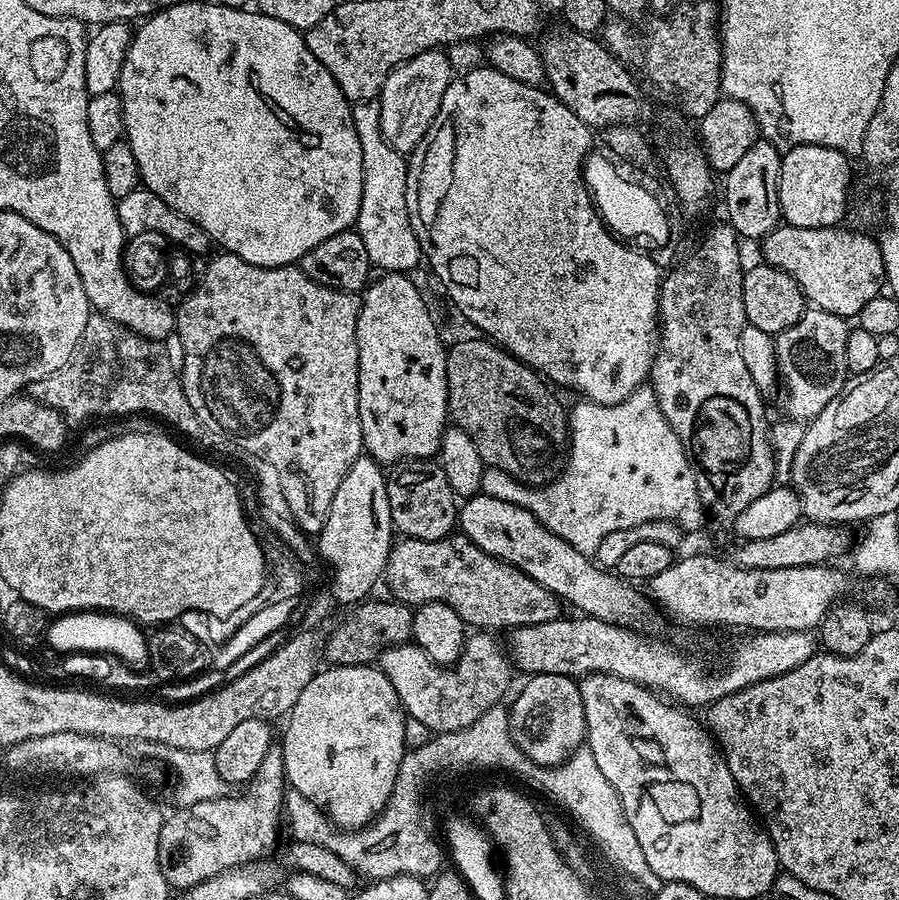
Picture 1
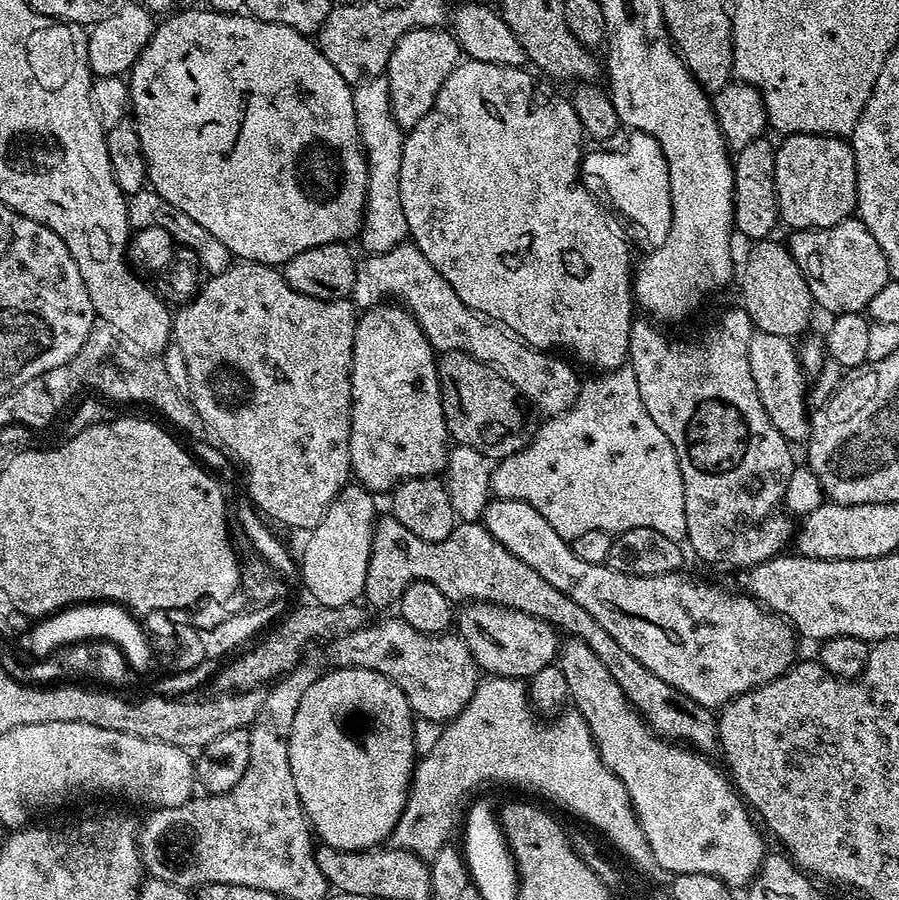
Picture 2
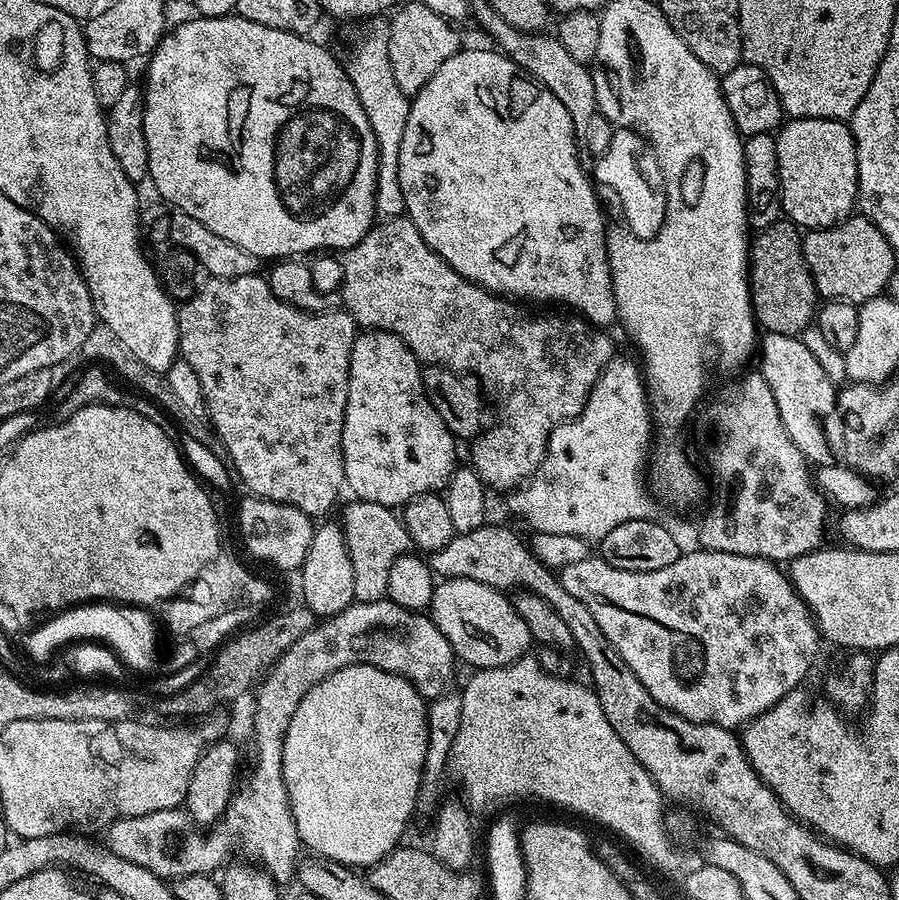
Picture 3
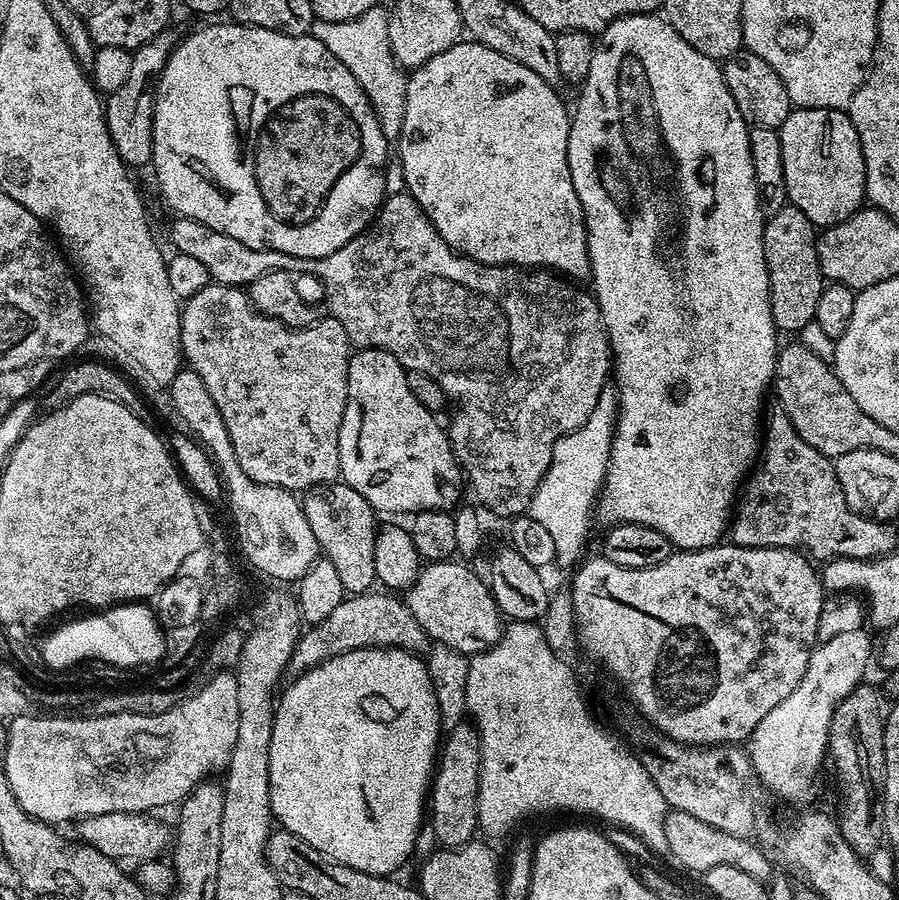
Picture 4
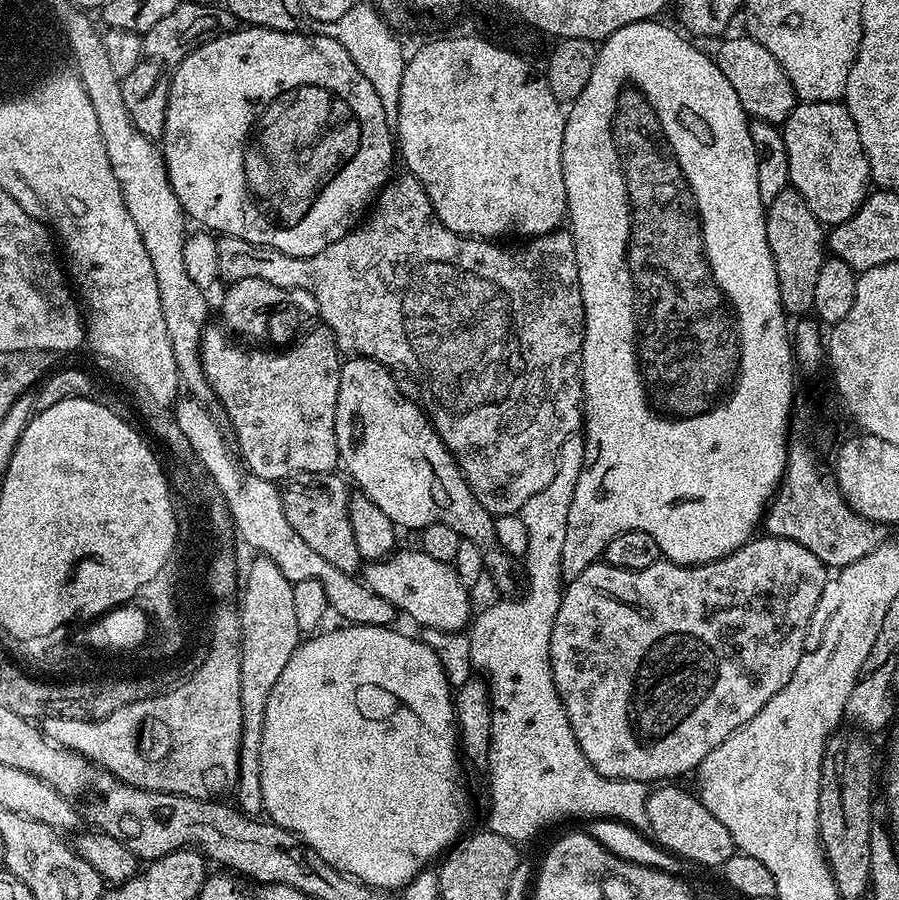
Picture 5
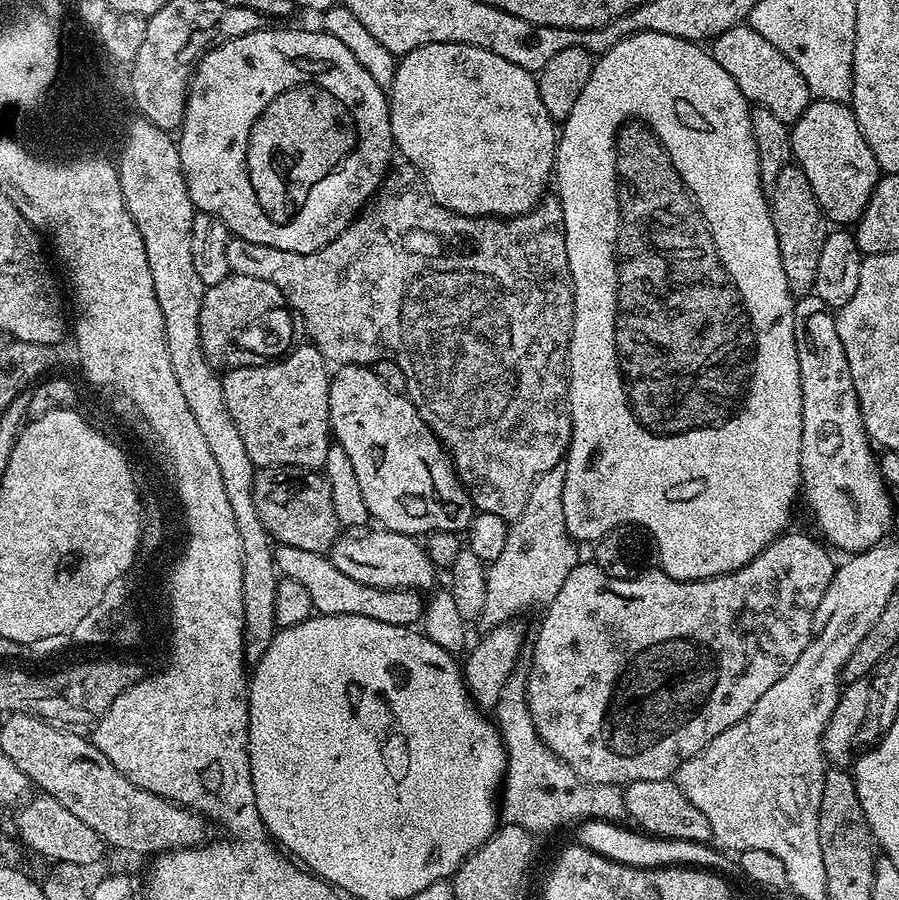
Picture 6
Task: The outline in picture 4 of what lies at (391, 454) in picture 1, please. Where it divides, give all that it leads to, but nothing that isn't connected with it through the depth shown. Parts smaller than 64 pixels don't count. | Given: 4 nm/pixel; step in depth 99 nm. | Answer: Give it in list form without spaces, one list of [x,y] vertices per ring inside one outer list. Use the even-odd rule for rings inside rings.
[[[362,348],[353,351],[348,357],[346,414],[342,414],[342,430],[338,434],[340,476],[343,483],[348,484],[354,490],[358,490],[358,494],[362,494],[362,498],[366,498],[368,505],[380,514],[383,514],[383,512],[408,512],[407,514],[415,514],[422,510],[442,510],[447,512],[455,509],[461,503],[460,484],[462,488],[462,469],[458,461],[456,461],[456,455],[452,453],[452,443],[448,440],[447,431],[436,420],[439,419],[437,419],[434,413],[426,410],[426,406],[422,406],[422,402],[418,402],[418,398],[414,398],[414,393],[408,385],[408,372],[398,362],[398,358],[394,358],[394,354],[390,354],[381,348]]]

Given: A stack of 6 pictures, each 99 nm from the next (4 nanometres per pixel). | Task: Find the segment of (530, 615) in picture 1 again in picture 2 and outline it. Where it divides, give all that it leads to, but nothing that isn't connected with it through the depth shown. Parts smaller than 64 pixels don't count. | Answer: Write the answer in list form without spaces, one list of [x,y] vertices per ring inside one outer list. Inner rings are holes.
[[[381,515],[372,530],[372,553],[370,554],[370,566],[366,570],[363,599],[369,600],[376,608],[388,608],[391,604],[393,607],[406,590],[406,586],[410,586],[415,580],[425,580],[438,586],[438,590],[442,590],[442,594],[446,594],[446,598],[450,601],[464,600],[460,602],[497,604],[503,608],[525,612],[538,617],[539,620],[545,620],[559,629],[561,633],[568,632],[564,634],[571,634],[575,639],[586,642],[586,646],[590,646],[590,650],[594,650],[594,654],[598,654],[598,658],[606,666],[606,670],[610,670],[614,682],[618,682],[618,686],[622,686],[622,694],[626,694],[626,698],[643,716],[645,722],[652,727],[652,731],[657,736],[663,736],[664,739],[673,742],[683,742],[685,745],[695,748],[697,752],[712,754],[712,751],[714,753],[717,751],[716,725],[718,720],[713,709],[686,698],[686,694],[682,694],[678,690],[674,690],[674,686],[662,682],[662,678],[658,678],[658,674],[646,670],[646,666],[642,666],[642,662],[638,662],[638,658],[634,658],[634,654],[626,654],[626,650],[622,650],[622,646],[618,646],[618,642],[614,642],[614,638],[610,634],[606,634],[606,630],[602,630],[602,626],[593,618],[590,610],[578,606],[578,602],[574,602],[574,598],[562,594],[562,590],[558,590],[555,586],[550,586],[550,582],[546,582],[546,578],[542,578],[542,574],[538,574],[538,570],[534,570],[534,566],[526,566],[526,562],[522,562],[522,558],[510,554],[510,550],[506,550],[506,546],[502,546],[502,542],[498,542],[498,538],[494,538],[494,534],[490,534],[490,530],[486,530],[483,523],[460,522],[442,542],[426,542],[422,538],[417,538],[415,534],[410,534],[410,530],[406,530],[406,526],[402,526],[402,522],[398,522],[392,515]]]

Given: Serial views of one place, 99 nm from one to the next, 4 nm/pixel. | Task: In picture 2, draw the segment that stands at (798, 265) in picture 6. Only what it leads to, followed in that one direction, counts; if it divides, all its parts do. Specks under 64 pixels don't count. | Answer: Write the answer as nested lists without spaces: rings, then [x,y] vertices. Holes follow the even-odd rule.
[[[769,238],[757,240],[749,248],[752,249],[744,260],[744,273],[741,276],[739,273],[738,284],[740,280],[740,296],[744,299],[741,300],[742,306],[750,314],[753,329],[789,338],[803,337],[809,331],[814,301],[810,286],[798,262],[794,262],[787,243],[779,244],[776,238]]]

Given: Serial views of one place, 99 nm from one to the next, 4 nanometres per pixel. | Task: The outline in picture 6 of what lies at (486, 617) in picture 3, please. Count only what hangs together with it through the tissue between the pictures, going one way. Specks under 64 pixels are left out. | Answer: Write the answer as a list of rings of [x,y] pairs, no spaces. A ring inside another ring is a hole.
[[[383,526],[359,534],[344,534],[330,549],[330,559],[346,578],[375,588],[415,588],[428,590],[437,583],[438,570],[430,562],[427,547],[417,537],[392,532]]]

